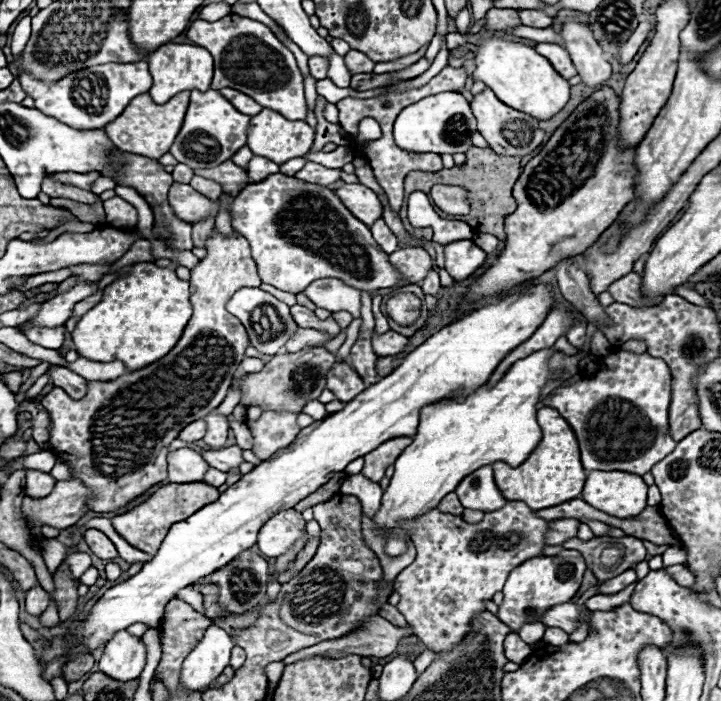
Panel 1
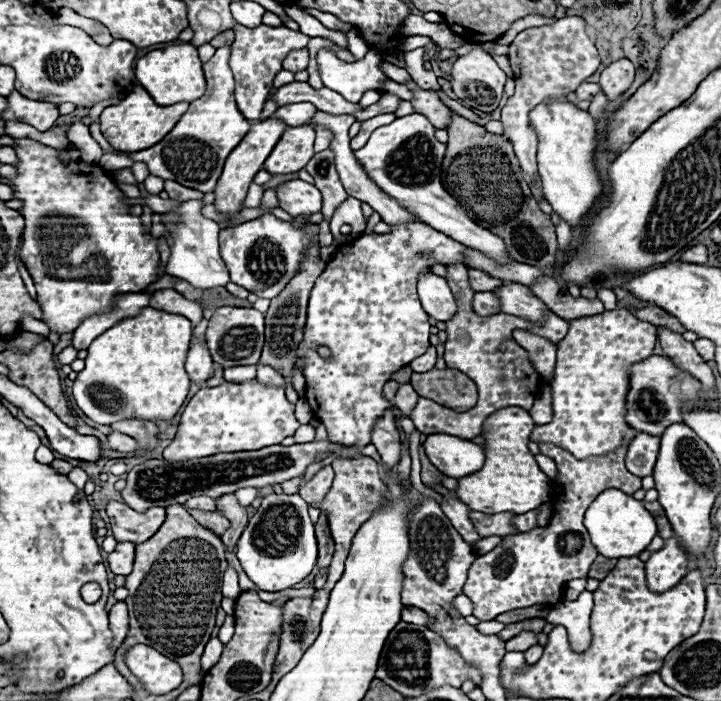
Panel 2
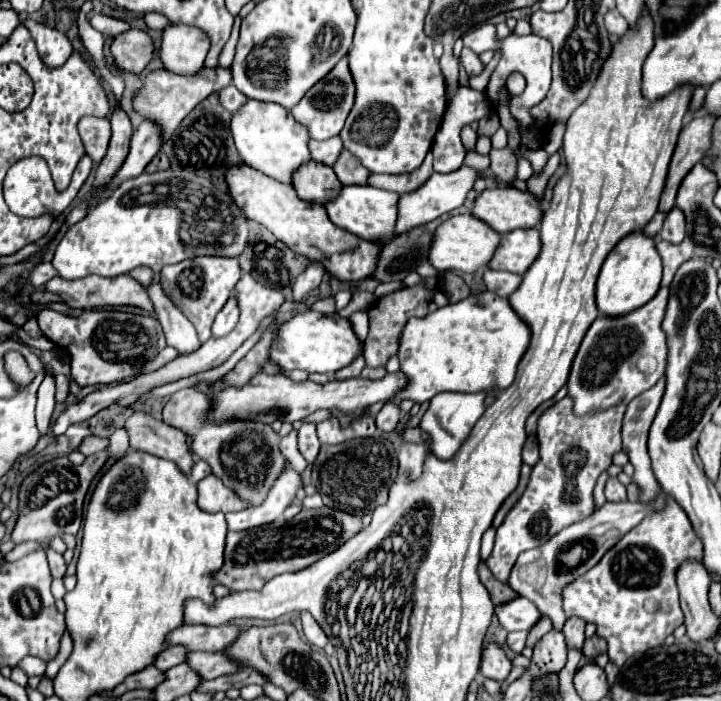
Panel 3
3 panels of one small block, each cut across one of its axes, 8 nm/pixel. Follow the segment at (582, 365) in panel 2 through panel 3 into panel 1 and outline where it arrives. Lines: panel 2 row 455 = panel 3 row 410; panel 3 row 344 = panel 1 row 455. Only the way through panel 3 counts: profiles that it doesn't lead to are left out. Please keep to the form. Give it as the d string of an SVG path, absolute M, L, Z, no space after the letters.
M614 350L608 356L598 358L592 374L582 376L578 382L570 386L560 386L552 392L544 406L550 406L560 412L560 416L572 426L578 446L580 458L586 472L592 470L622 470L630 474L644 476L652 470L656 462L666 458L676 442L668 432L668 406L670 406L670 370L668 366L652 358L650 354L632 354L626 350Z

